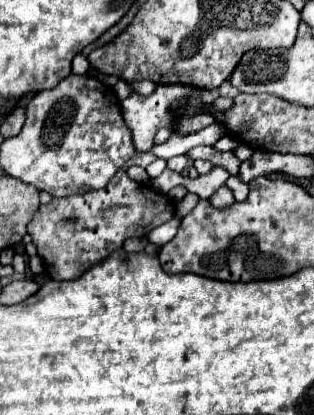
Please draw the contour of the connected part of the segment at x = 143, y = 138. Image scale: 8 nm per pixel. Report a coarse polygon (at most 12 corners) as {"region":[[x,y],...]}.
{"region":[[159,84],[151,98],[131,94],[121,112],[137,152],[149,152],[155,132],[173,128],[171,102],[199,96],[203,104],[215,90]]}

